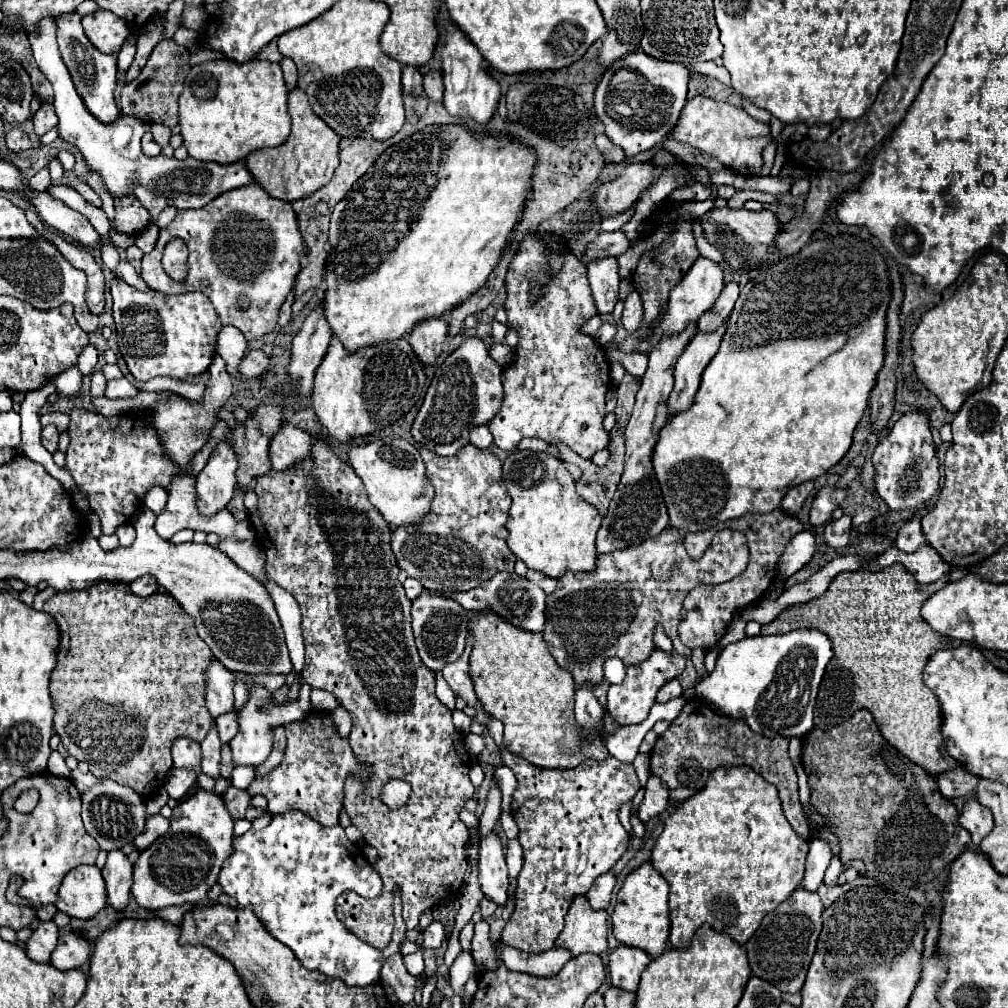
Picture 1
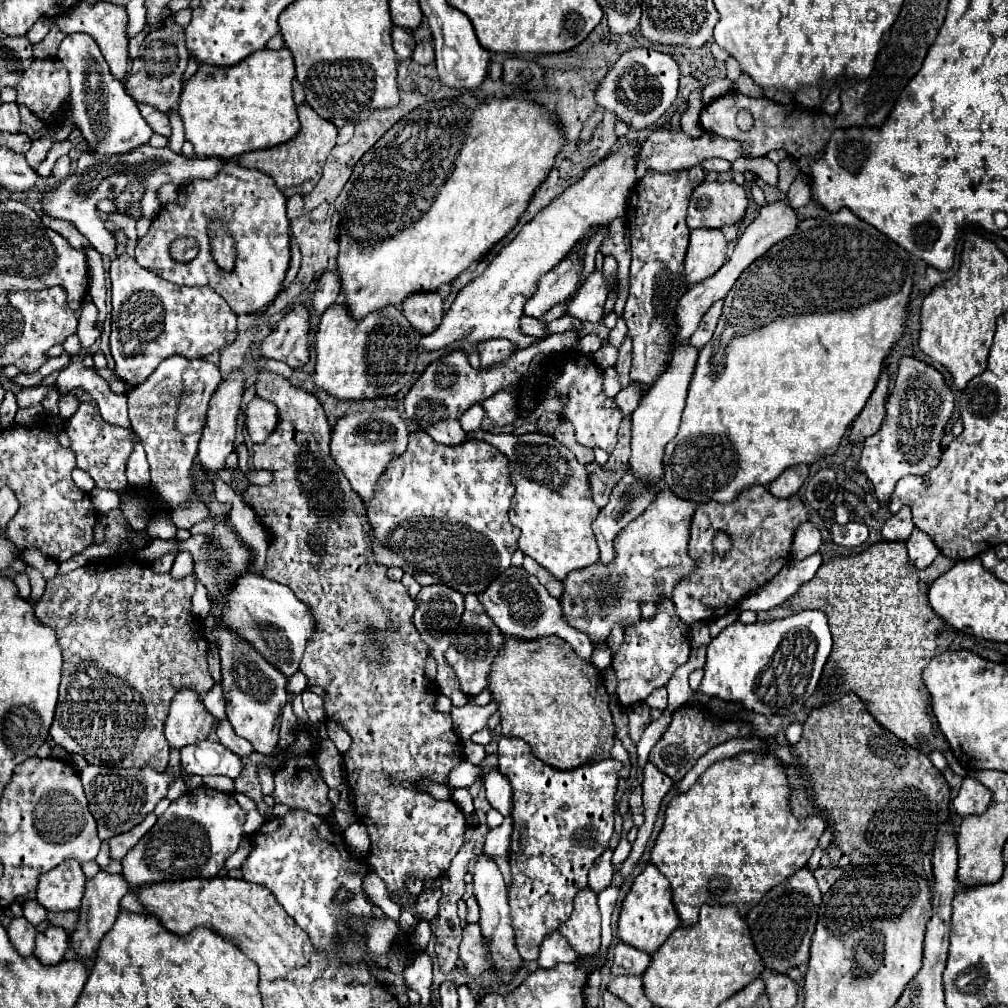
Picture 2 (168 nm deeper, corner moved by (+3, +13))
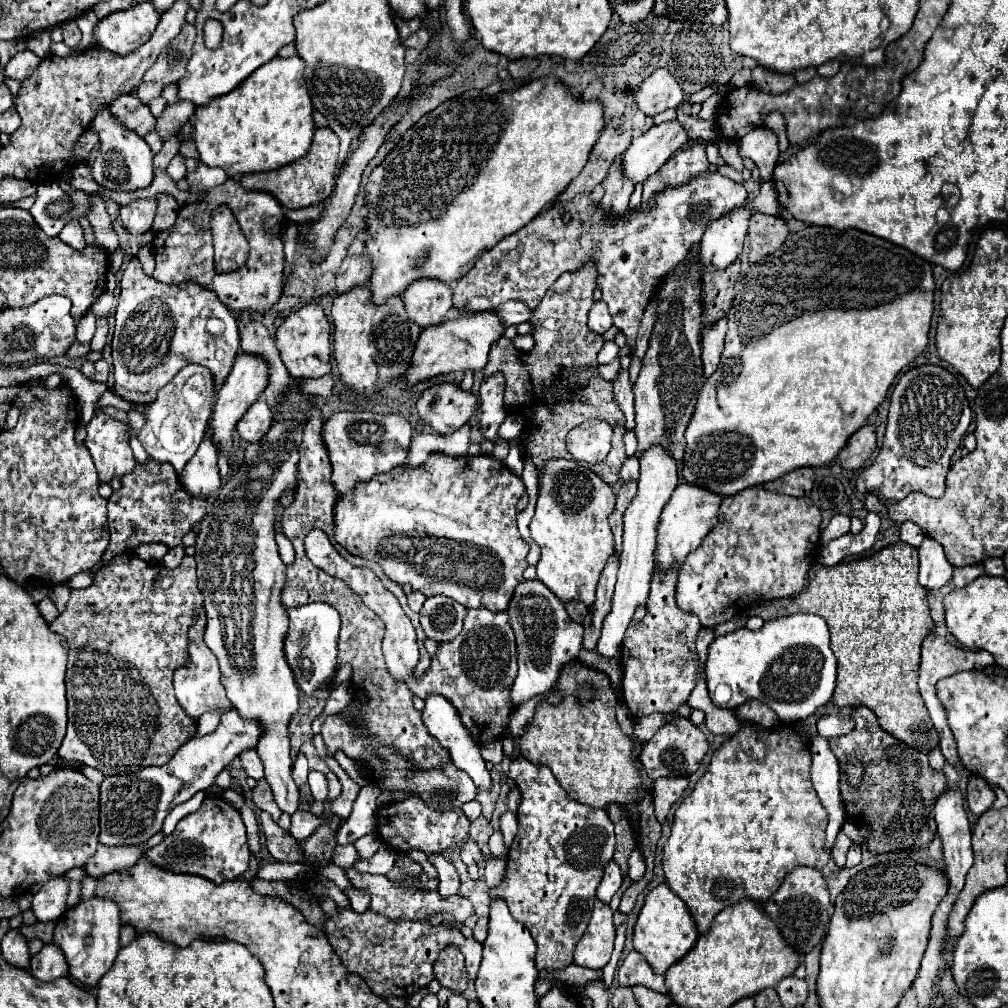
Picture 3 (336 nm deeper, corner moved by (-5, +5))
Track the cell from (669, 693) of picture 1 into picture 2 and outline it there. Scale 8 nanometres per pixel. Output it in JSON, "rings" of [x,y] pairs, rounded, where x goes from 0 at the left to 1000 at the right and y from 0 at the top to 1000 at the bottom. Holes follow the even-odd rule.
{"rings":[[[652,683],[650,688],[646,688],[642,694],[644,702],[652,702],[652,704],[660,704],[662,702],[662,685],[660,683]]]}

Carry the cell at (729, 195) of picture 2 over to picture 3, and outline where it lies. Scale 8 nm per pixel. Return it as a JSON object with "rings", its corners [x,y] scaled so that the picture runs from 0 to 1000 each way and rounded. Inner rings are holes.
{"rings":[[[699,171],[674,187],[652,192],[646,202],[636,202],[632,210],[622,210],[610,222],[604,216],[596,214],[598,210],[590,202],[586,202],[582,194],[574,194],[561,202],[551,200],[545,208],[535,212],[521,226],[499,236],[491,246],[487,246],[487,250],[481,250],[465,268],[465,272],[449,282],[449,304],[461,306],[463,310],[477,310],[487,308],[503,298],[523,298],[525,306],[533,306],[543,286],[559,270],[568,270],[576,266],[576,262],[580,262],[582,258],[590,258],[594,270],[592,284],[598,288],[598,298],[604,304],[608,321],[622,333],[624,343],[630,347],[630,335],[636,313],[644,302],[644,296],[648,296],[648,290],[656,276],[664,268],[668,268],[676,260],[676,256],[680,256],[682,248],[695,238],[699,226],[703,226],[707,218],[713,218],[715,214],[723,212],[723,208],[737,204],[741,198],[743,192],[737,183],[731,183],[711,171]]]}

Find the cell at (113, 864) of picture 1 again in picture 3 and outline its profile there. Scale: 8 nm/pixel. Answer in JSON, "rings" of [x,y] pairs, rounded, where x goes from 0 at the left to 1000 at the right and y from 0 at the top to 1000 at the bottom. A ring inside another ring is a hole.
{"rings":[[[92,889],[88,893],[80,893],[76,899],[64,905],[64,909],[59,913],[53,935],[63,942],[68,966],[82,978],[94,978],[104,964],[114,954],[114,948],[118,944],[118,925],[120,925],[120,903],[116,897],[110,897],[110,893]]]}

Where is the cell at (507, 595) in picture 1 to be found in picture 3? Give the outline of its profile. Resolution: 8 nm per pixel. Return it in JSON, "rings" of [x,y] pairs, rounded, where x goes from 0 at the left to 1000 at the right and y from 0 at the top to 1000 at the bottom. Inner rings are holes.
{"rings":[[[519,575],[511,583],[503,609],[511,627],[515,649],[515,669],[509,677],[505,692],[509,702],[513,702],[533,688],[543,688],[549,683],[553,671],[556,671],[557,663],[574,651],[578,645],[578,621],[564,613],[559,597],[553,595],[553,591],[549,591],[549,587],[545,587],[537,575]]]}

